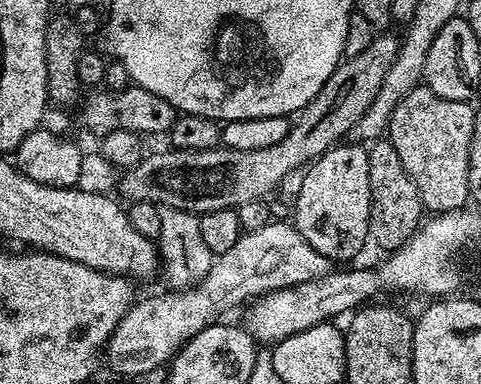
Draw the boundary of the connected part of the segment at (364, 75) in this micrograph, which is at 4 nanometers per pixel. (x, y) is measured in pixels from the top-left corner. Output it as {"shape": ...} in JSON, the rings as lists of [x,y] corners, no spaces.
{"shape":[[[390,30],[377,33],[361,53],[343,59],[322,90],[291,123],[286,138],[262,150],[234,150],[217,146],[206,150],[182,150],[169,147],[168,152],[145,155],[119,177],[127,199],[148,200],[164,208],[181,208],[183,212],[203,214],[210,210],[239,208],[242,202],[265,199],[283,185],[294,169],[304,168],[345,139],[356,122],[368,110],[392,66],[400,40]]]}

